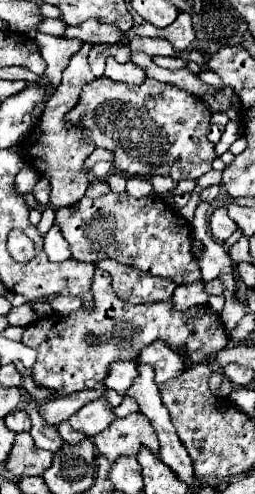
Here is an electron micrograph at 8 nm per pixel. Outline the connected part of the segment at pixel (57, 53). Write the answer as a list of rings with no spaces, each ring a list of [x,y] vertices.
[[[38,33],[36,35],[36,45],[42,51],[42,57],[46,61],[46,73],[44,77],[48,79],[46,87],[56,87],[62,79],[62,71],[68,65],[68,59],[80,49],[82,41],[80,39],[64,39],[64,37],[54,37],[54,35],[44,35]]]

